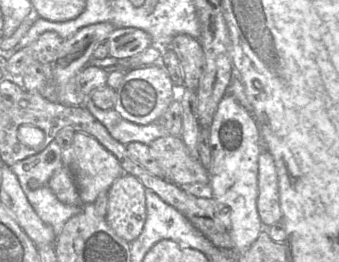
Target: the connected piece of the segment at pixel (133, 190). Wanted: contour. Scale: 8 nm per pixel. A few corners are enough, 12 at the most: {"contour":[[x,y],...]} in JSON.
{"contour":[[122,172],[107,190],[107,224],[131,243],[146,220],[145,187]]}

